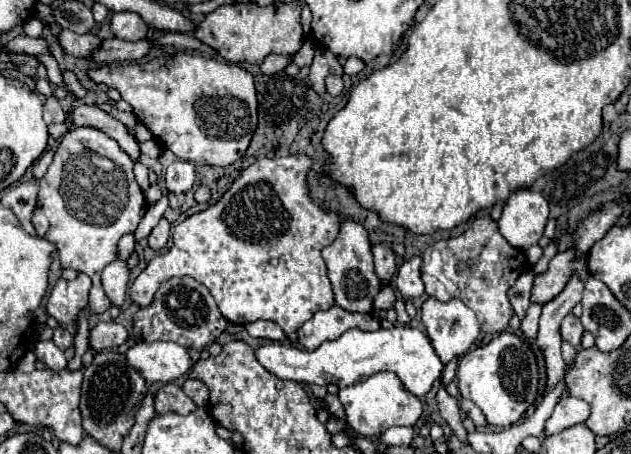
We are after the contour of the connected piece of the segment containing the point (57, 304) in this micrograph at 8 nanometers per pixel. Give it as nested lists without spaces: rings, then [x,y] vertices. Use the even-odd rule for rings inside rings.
[[[79,274],[73,282],[59,278],[49,294],[47,312],[53,316],[61,326],[69,326],[77,320],[79,308],[87,306],[87,292],[91,288],[91,280],[85,274]]]

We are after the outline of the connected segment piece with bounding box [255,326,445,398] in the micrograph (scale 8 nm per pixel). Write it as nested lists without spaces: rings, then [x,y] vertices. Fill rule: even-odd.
[[[395,326],[391,330],[379,328],[375,332],[363,332],[353,328],[345,332],[341,338],[321,344],[321,348],[313,352],[301,350],[285,342],[273,342],[273,344],[255,348],[255,358],[267,372],[271,372],[281,380],[319,384],[319,386],[337,384],[339,388],[357,384],[369,378],[371,374],[389,370],[389,372],[395,372],[405,384],[405,388],[417,398],[425,396],[433,388],[435,380],[439,380],[445,368],[439,356],[435,354],[429,336],[423,330],[417,330],[411,326]]]

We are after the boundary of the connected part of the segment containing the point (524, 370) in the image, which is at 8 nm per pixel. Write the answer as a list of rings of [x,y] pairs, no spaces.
[[[501,332],[489,344],[473,348],[461,356],[457,368],[457,386],[461,398],[473,400],[483,410],[491,426],[513,426],[539,396],[539,370],[535,354],[521,336]]]

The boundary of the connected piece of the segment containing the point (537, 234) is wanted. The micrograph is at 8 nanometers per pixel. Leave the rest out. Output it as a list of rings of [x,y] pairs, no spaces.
[[[527,188],[517,190],[505,202],[503,214],[499,218],[501,236],[517,250],[527,250],[537,244],[543,236],[543,228],[549,216],[549,204],[541,192],[531,192]]]

